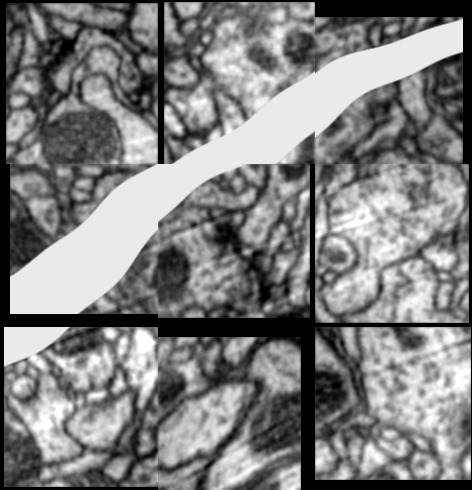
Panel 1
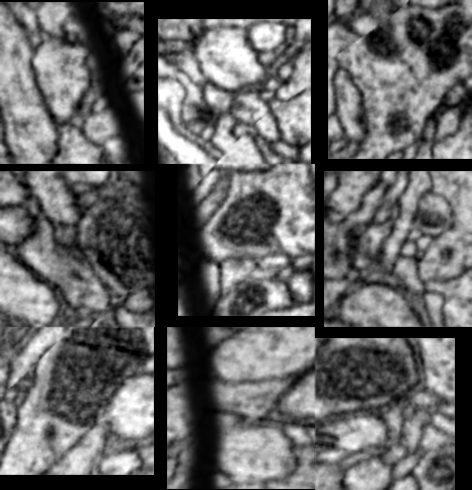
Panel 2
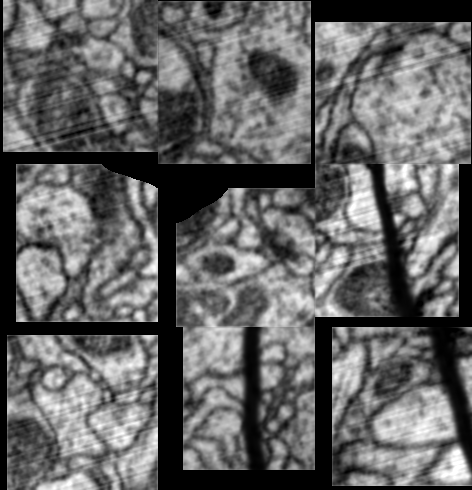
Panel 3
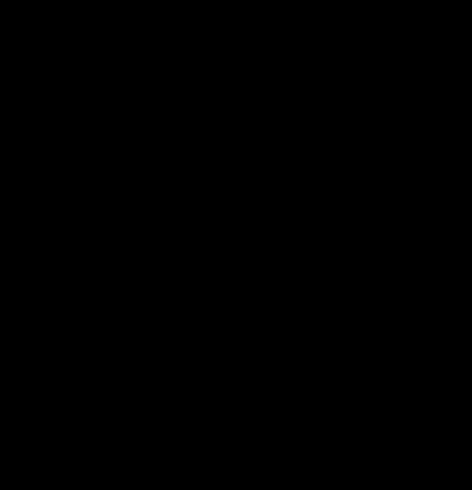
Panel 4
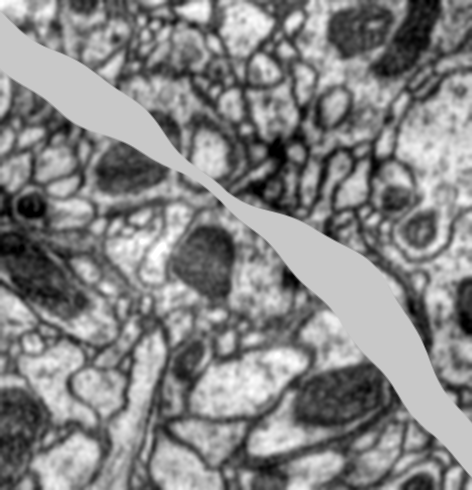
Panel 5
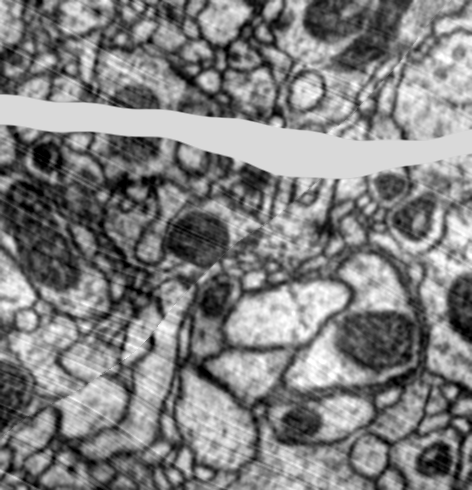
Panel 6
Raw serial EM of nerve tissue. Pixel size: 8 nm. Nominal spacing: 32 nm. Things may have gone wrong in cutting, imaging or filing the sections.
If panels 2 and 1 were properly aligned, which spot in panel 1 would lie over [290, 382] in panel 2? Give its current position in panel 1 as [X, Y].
[215, 457]

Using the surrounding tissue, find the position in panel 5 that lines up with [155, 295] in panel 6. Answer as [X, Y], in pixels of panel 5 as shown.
[160, 326]

